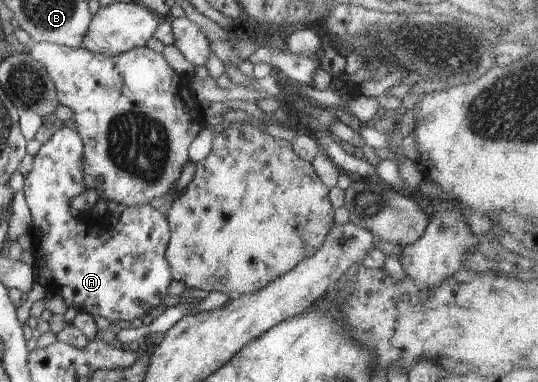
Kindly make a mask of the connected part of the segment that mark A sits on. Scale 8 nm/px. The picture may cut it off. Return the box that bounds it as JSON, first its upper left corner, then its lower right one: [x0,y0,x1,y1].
[24,128,172,322]

